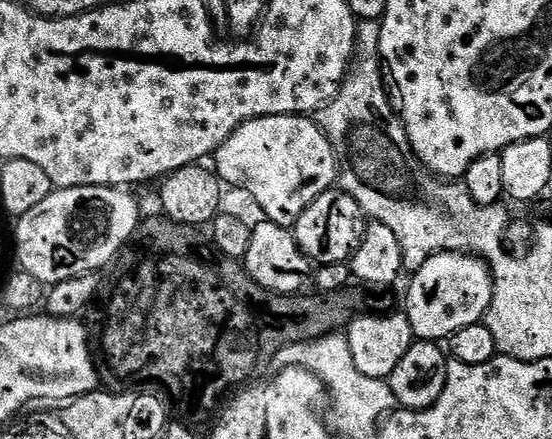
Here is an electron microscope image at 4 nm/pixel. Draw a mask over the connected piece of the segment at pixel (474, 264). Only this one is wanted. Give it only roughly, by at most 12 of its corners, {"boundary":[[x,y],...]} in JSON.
{"boundary":[[465,252],[413,274],[415,339],[446,340],[485,319],[494,275]]}

